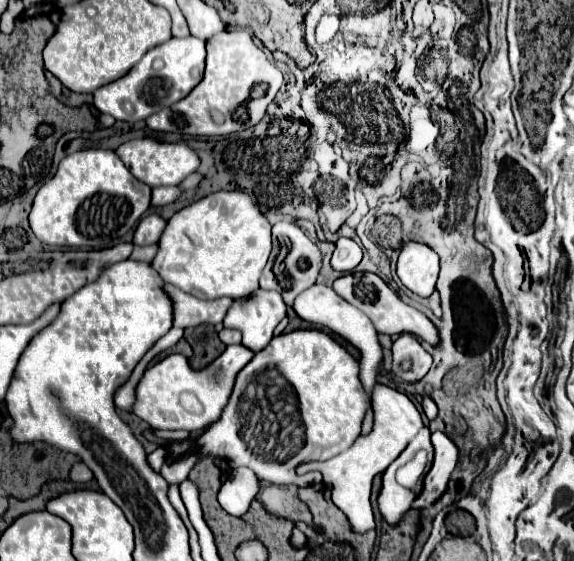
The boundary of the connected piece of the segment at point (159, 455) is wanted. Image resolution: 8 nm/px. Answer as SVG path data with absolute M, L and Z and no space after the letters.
M157 447L153 453L149 453L149 455L147 455L147 459L149 459L149 463L151 463L151 469L159 473L161 465L164 465L168 459L168 452L165 451L163 447Z

